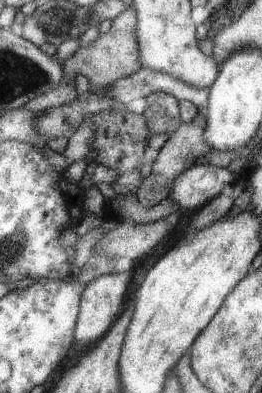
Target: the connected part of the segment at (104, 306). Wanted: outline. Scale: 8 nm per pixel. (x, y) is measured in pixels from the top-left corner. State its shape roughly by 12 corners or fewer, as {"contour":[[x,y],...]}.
{"contour":[[132,267],[84,286],[74,339],[96,343],[122,312]]}

